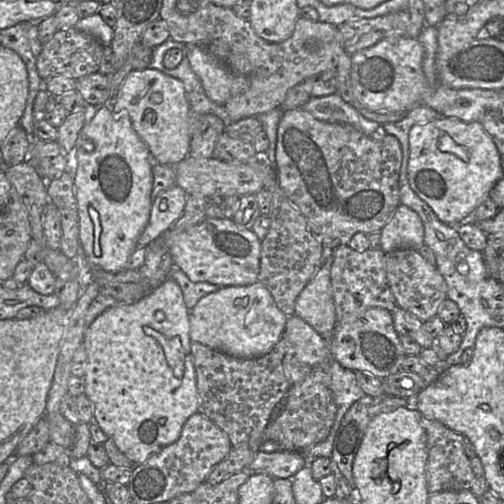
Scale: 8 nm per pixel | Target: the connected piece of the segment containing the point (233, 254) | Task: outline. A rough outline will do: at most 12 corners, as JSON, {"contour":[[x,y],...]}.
{"contour":[[232,219],[170,238],[194,283],[257,282],[261,242]]}

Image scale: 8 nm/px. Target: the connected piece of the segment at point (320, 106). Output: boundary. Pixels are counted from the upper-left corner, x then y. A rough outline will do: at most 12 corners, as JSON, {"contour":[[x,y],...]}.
{"contour":[[338,93],[301,109],[320,121],[351,125],[369,137],[380,126]]}

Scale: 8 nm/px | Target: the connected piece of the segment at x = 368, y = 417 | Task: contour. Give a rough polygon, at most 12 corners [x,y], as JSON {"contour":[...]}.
{"contour":[[365,395],[343,416],[330,458],[354,487],[353,461],[369,422],[413,402]]}

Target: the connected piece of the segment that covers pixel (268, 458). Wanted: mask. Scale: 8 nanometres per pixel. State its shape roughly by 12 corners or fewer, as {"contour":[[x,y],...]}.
{"contour":[[259,450],[247,468],[289,478],[305,465],[300,452]]}

